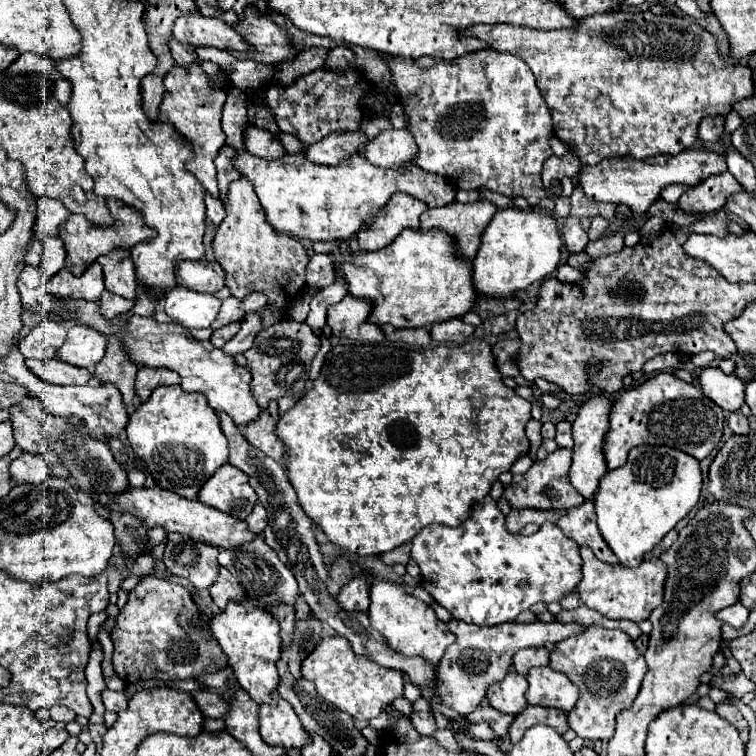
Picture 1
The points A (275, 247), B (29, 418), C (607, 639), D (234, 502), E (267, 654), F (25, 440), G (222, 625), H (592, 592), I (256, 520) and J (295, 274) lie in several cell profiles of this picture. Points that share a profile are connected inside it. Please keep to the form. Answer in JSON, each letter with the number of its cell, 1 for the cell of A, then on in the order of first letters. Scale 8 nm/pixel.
{"A":1,"B":2,"C":3,"D":4,"E":5,"F":2,"G":5,"H":6,"I":7,"J":1}

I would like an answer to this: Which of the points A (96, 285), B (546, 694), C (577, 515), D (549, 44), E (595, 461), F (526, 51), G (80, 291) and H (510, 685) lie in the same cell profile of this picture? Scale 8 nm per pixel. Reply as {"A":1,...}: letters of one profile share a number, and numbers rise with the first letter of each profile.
{"A":1,"B":2,"C":3,"D":4,"E":5,"F":4,"G":1,"H":6}

